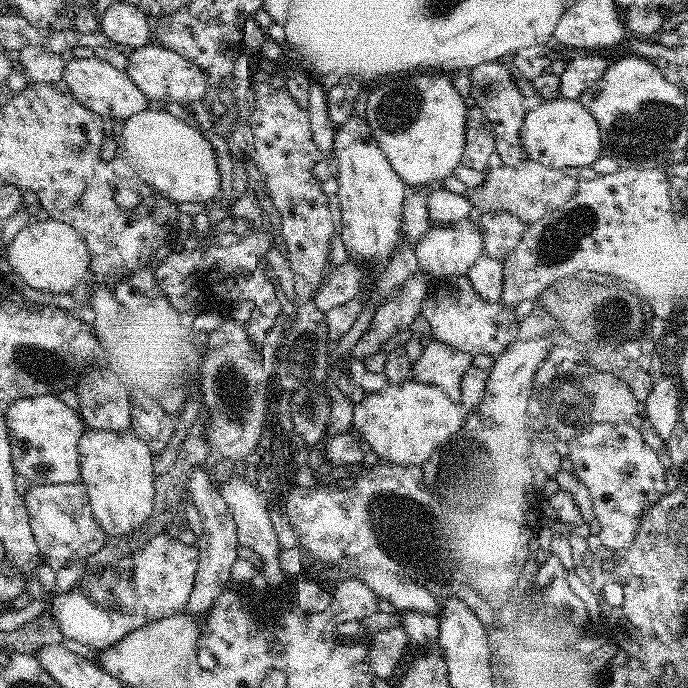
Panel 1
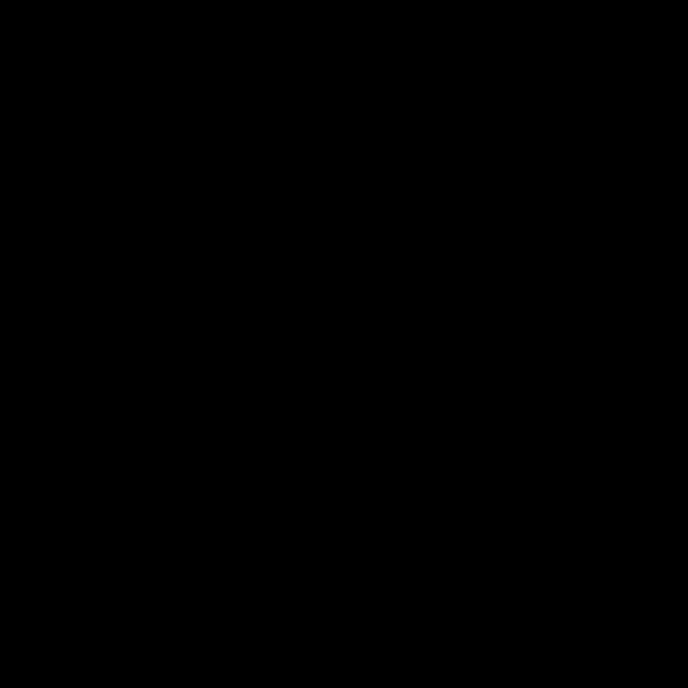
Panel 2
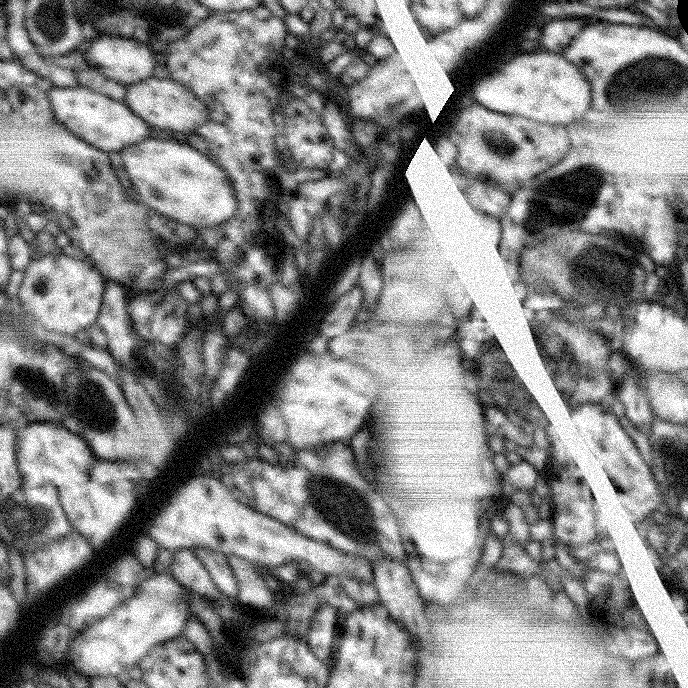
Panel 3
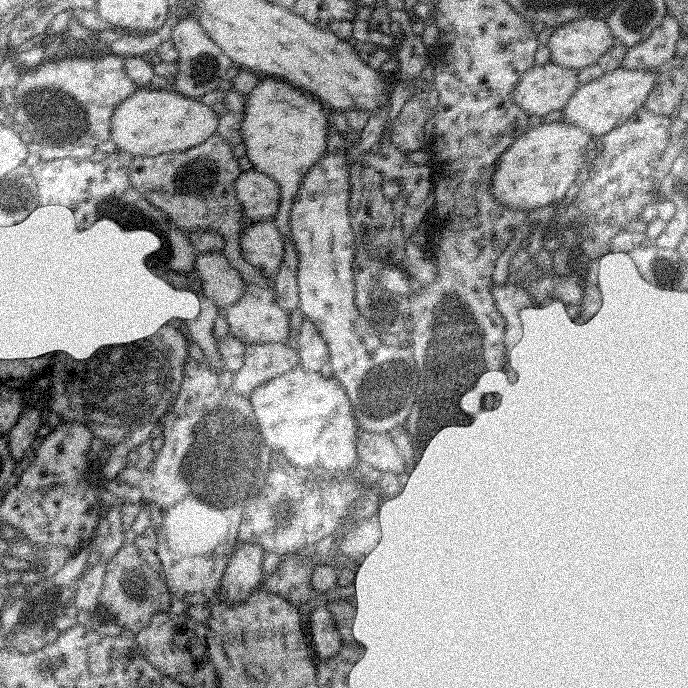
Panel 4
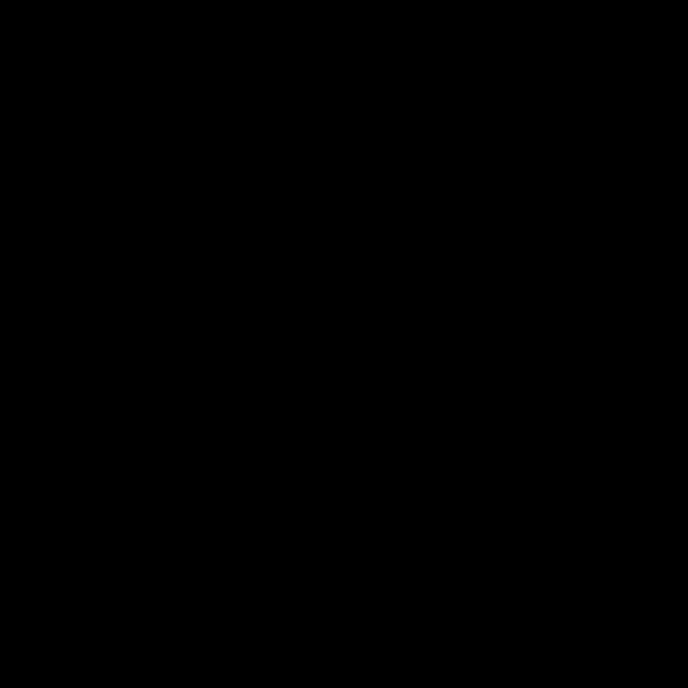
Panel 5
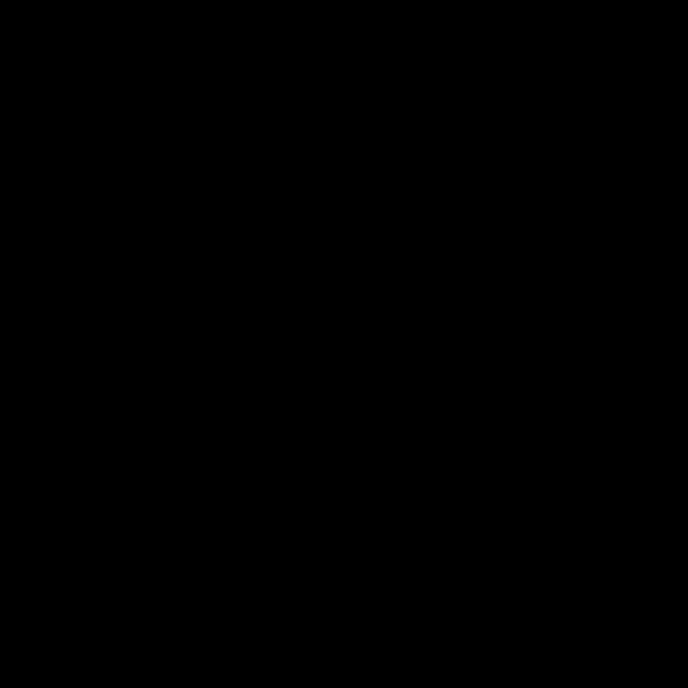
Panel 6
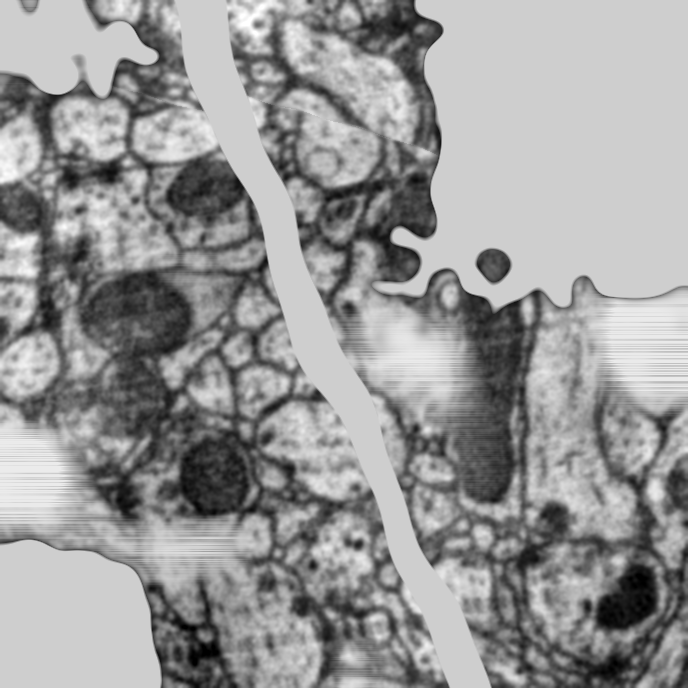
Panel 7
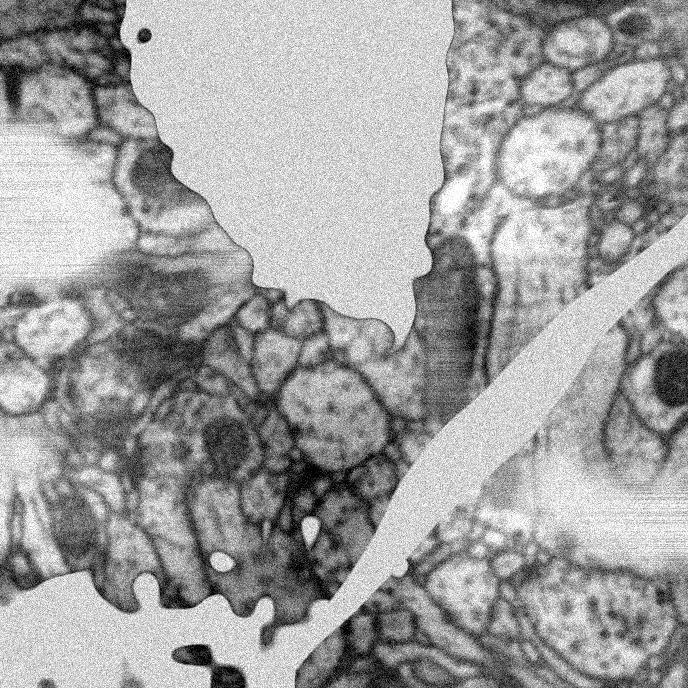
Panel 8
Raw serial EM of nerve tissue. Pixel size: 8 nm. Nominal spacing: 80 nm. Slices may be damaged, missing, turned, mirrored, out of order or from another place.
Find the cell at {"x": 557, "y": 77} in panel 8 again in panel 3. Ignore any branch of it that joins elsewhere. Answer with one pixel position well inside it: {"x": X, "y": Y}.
{"x": 167, "y": 106}

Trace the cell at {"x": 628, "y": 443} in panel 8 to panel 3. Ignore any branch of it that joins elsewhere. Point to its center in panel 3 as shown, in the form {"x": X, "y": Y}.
{"x": 98, "y": 501}

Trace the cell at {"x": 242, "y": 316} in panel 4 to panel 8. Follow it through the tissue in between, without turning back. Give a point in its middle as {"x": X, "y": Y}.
{"x": 295, "y": 314}

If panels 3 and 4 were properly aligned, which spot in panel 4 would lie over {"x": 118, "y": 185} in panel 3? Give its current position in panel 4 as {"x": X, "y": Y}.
{"x": 586, "y": 171}

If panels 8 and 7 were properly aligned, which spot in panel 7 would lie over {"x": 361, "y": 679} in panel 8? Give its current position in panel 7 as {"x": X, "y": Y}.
{"x": 337, "y": 685}

